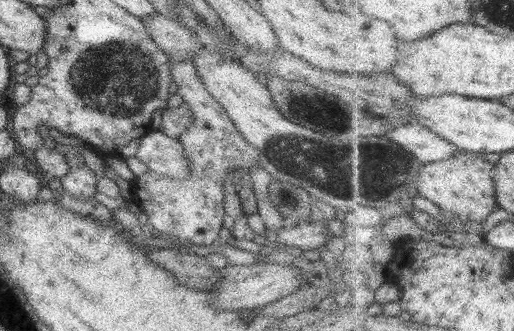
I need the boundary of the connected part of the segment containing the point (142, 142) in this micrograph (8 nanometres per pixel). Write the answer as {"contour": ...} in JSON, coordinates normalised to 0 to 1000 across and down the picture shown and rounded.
{"contour":[[[300,387],[272,414],[263,477],[288,514],[323,538],[358,544],[370,523],[368,489],[356,465],[352,432]]]}

